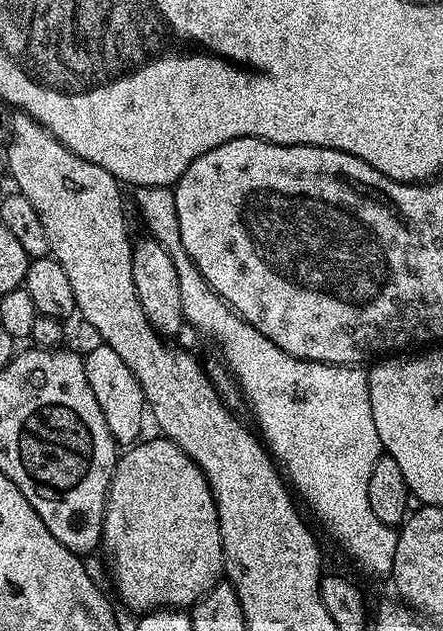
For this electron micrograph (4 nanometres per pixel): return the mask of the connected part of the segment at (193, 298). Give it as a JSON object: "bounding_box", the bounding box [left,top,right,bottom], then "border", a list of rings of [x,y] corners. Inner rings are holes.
{"bounding_box":[134,187,398,576],"border":[[[137,187],[134,195],[136,207],[140,210],[140,219],[148,226],[147,234],[164,246],[166,253],[170,253],[170,261],[174,261],[174,269],[178,269],[178,289],[182,293],[185,324],[189,328],[193,327],[198,334],[213,339],[217,349],[224,354],[222,362],[240,384],[246,403],[252,406],[252,413],[260,425],[259,434],[282,466],[295,492],[298,495],[300,493],[299,498],[308,502],[309,509],[328,526],[329,533],[340,542],[341,549],[362,570],[369,571],[372,575],[391,576],[398,531],[374,517],[374,509],[370,509],[368,496],[370,471],[374,469],[374,461],[380,459],[382,448],[378,429],[374,429],[374,413],[370,413],[367,370],[360,365],[337,365],[299,359],[270,341],[270,337],[262,337],[262,333],[258,333],[254,325],[247,323],[233,311],[226,300],[214,293],[206,277],[198,273],[198,265],[190,261],[190,253],[186,253],[182,245],[182,233],[178,229],[175,190],[172,187]]]}

